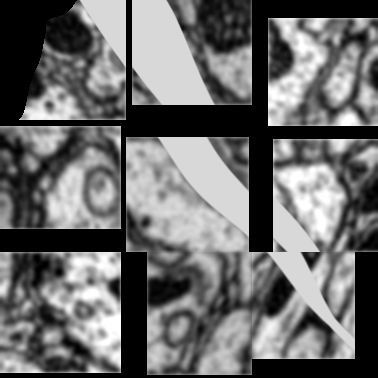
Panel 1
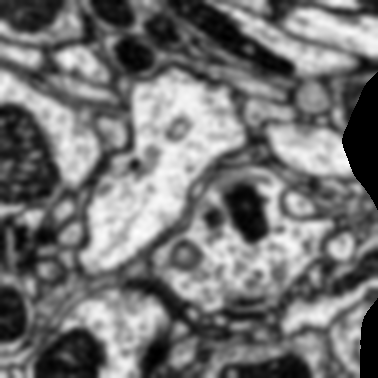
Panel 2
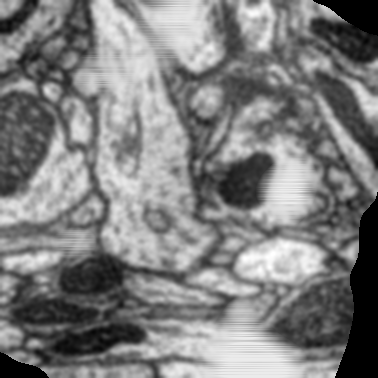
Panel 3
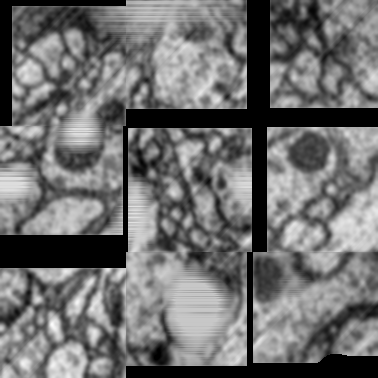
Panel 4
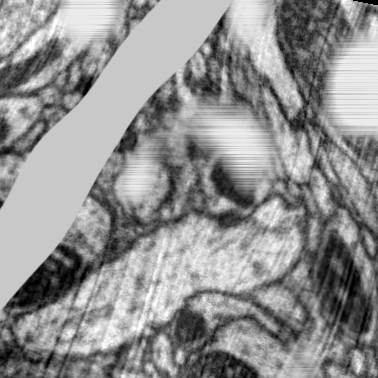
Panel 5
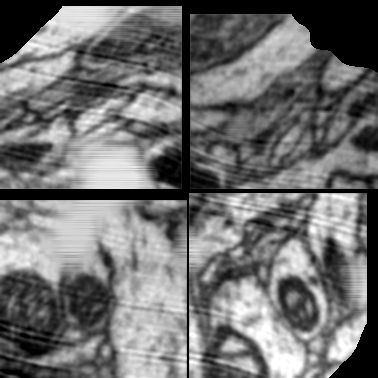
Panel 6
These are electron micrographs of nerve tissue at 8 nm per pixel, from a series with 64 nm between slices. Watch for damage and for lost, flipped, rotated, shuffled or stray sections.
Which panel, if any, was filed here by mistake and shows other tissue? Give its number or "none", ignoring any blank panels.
4

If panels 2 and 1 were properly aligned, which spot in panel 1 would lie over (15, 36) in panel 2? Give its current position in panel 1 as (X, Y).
(367, 66)

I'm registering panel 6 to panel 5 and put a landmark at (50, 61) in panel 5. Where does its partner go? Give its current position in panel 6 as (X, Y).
(324, 215)

